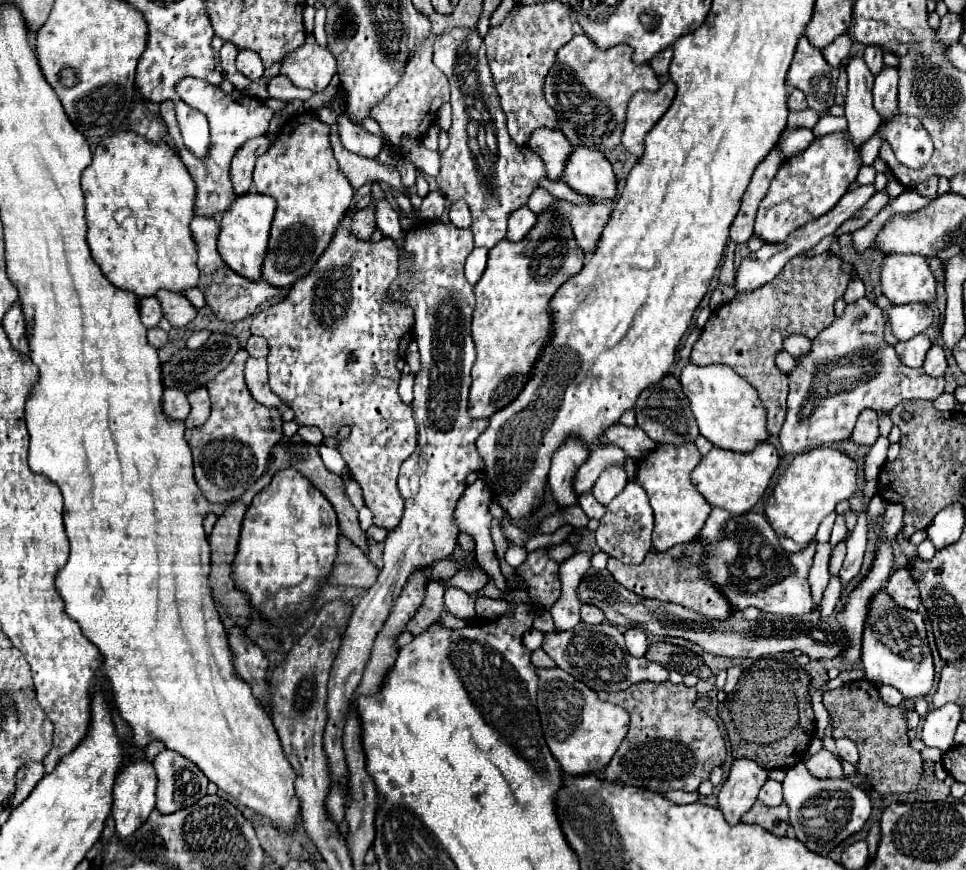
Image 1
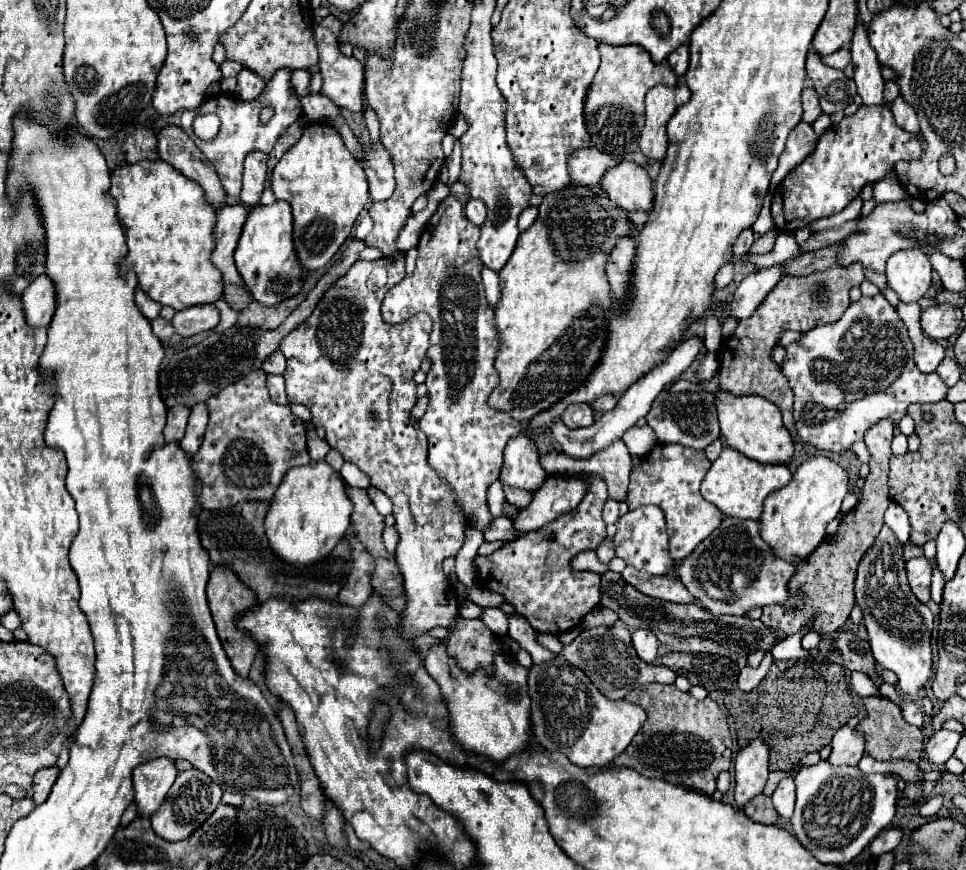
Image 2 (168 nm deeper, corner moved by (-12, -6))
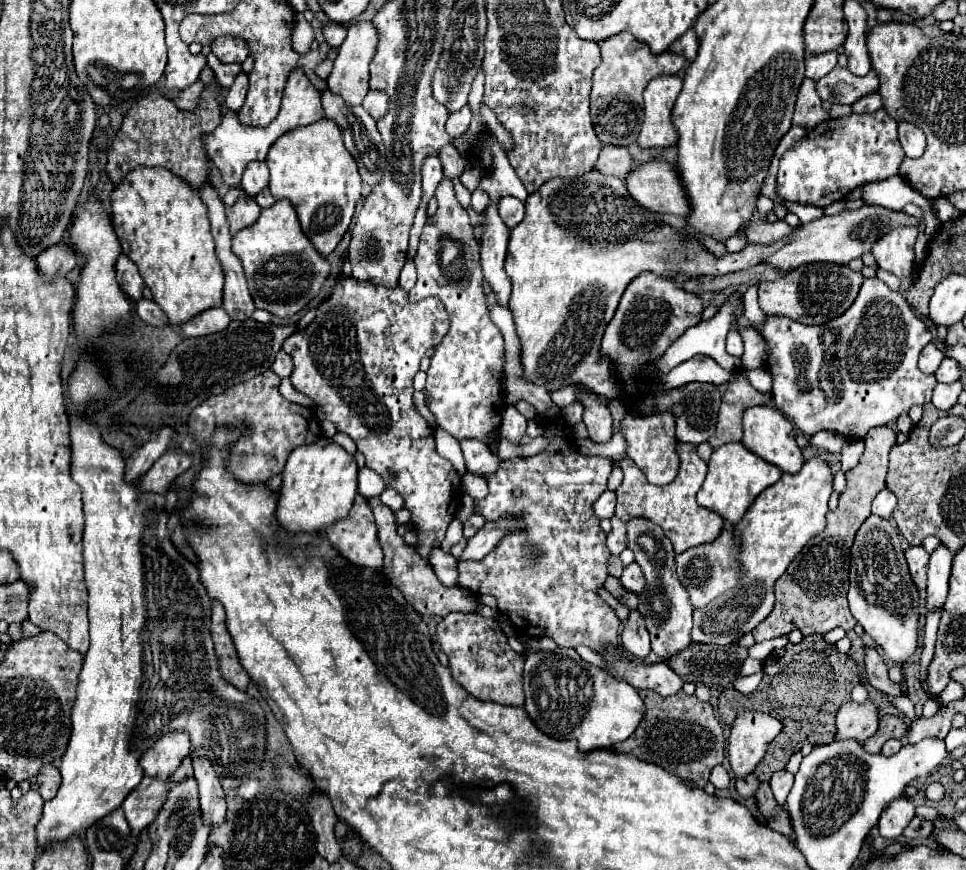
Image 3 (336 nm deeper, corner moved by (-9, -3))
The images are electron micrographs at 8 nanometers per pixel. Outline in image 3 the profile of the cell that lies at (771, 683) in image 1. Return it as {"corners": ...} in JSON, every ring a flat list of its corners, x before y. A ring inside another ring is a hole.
{"corners":[[821,634,803,636,799,644,787,644,781,650,773,650,763,660,763,680,759,682,757,690,749,696,739,694,737,690,727,690,719,698,719,716,723,722,731,724,733,716,741,708,757,708,759,712,777,716,783,724,781,734,769,744,767,756,763,756,763,762,755,768,757,778,767,782,773,772,783,770,787,766,787,760,791,754,801,750,803,744,827,744,835,738,835,714,837,708,851,698,853,686,859,682,859,666,857,662,841,654,835,644,829,644]]}

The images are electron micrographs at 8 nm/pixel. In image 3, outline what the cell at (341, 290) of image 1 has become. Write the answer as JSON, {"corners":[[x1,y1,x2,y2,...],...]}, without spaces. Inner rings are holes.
{"corners":[[343,278,329,300,317,308,315,320,283,344,283,350,295,362,291,374,293,386,313,398,313,402,325,412,325,418,331,420,339,432,345,432,355,440,357,450,367,460,367,468,383,476,385,486,395,488,403,496,405,508,411,510,411,526,419,536,417,552,425,558,429,556,429,550,445,538,445,530,453,520,463,494,455,466,437,454,433,428,425,418,421,418,413,404,413,376,419,372,419,362,427,348,441,342,447,330,449,314,441,300,425,298,411,303,407,292,399,286,381,288,375,284,359,284,359,280,353,278]]}

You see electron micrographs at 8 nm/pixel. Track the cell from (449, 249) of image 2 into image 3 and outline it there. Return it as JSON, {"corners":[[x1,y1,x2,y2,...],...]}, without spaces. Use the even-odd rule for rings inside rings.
{"corners":[[443,178,435,190,435,198,439,208,435,216,427,218,427,224,421,234,419,250,415,256,417,266,417,284,409,290,409,300,423,300,427,296,437,296,445,302,447,312,451,316,451,328,443,336,441,344,435,348,435,356,431,358,431,366,427,370,427,406,437,418,437,426,447,430,457,440,463,438,477,438,485,444,495,440,495,432,501,428,501,412,503,412,503,356,505,356,505,342,501,330,493,324,487,308,487,298,481,290,481,264,479,264,479,244,473,236,473,226,469,214,455,198,453,182]]}

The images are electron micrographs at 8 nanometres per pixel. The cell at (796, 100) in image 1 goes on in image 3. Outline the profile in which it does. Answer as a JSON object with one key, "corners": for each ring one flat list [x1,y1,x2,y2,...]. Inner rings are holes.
{"corners":[[805,78,799,94,797,94,797,104,795,104,795,116,793,116,793,124,801,124,801,126,817,126,819,122,829,120,829,112,821,108,821,98,817,96,815,90,815,82]]}

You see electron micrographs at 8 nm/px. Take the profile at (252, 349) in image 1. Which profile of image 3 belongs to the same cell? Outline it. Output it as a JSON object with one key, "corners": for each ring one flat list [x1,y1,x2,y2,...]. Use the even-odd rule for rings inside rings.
{"corners":[[281,350,281,352,277,354,277,358,275,358,271,370,273,370,279,378,289,378,291,372,293,372,293,360,291,360,291,356]]}

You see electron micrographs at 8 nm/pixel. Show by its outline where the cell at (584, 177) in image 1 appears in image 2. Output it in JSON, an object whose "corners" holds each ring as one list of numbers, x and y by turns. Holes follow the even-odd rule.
{"corners":[[620,161,610,167,602,177,600,189,624,211,648,211,652,207,652,181,636,163]]}

